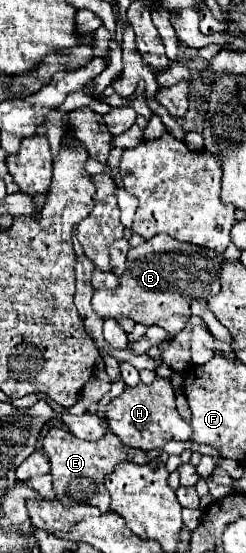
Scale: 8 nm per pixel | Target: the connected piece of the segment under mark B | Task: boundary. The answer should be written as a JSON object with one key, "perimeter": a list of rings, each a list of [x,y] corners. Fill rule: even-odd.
{"perimeter":[[[155,235],[139,247],[131,247],[127,255],[127,269],[119,289],[95,289],[93,311],[101,317],[129,317],[145,327],[159,325],[169,335],[179,335],[191,315],[207,305],[207,299],[219,293],[219,271],[223,261],[211,249],[175,241],[167,235]]]}

